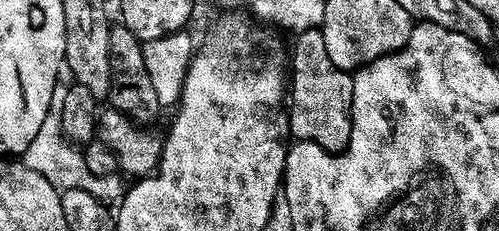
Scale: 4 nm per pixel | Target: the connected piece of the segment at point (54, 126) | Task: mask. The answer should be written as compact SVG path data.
M63 81L56 82L53 96L50 100L50 109L45 115L41 131L37 131L37 135L33 135L33 143L29 143L29 147L21 154L21 160L24 165L29 166L33 171L37 171L37 175L45 175L45 179L49 179L49 183L53 183L55 189L60 191L64 189L80 189L81 191L89 191L89 195L93 195L101 202L118 203L123 200L125 192L125 184L123 185L122 181L124 178L119 173L93 175L93 171L89 171L89 167L85 167L85 159L82 152L64 138L63 115L65 98L70 89L70 86L64 83Z

